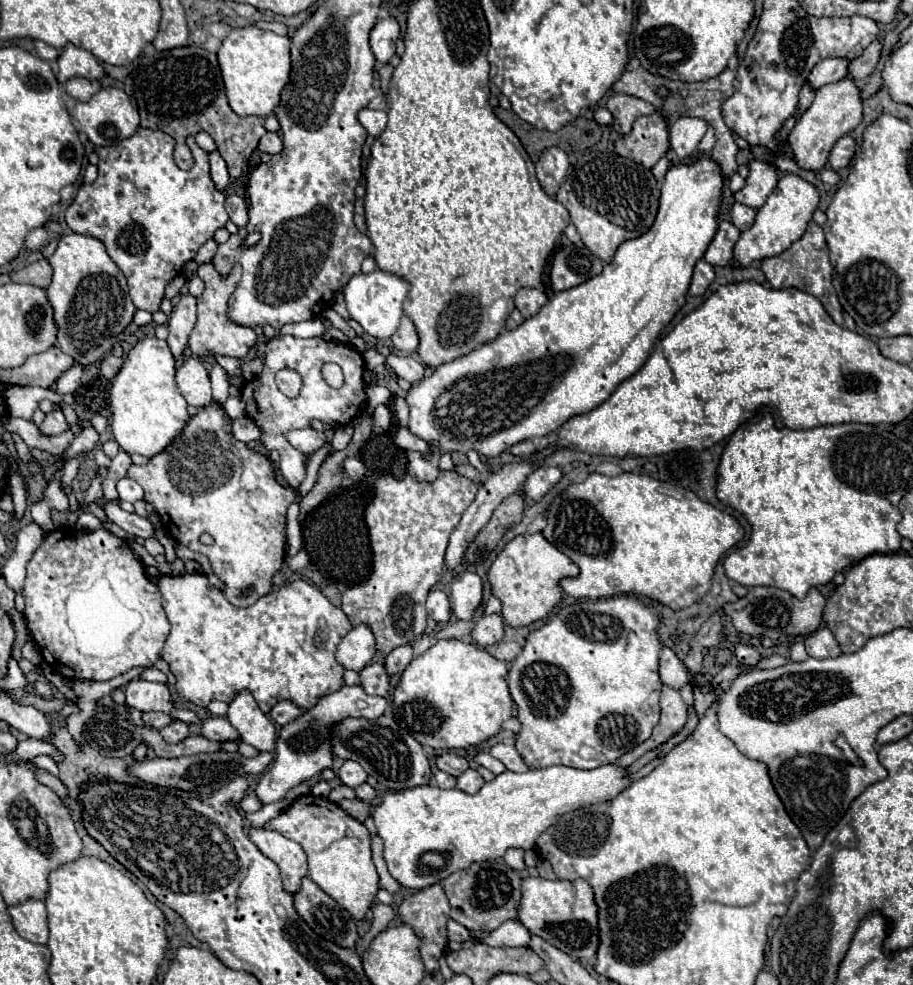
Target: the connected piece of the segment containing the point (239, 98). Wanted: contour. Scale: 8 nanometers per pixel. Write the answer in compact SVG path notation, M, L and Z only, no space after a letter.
M257 26L235 28L223 40L217 58L221 76L225 82L225 92L229 98L229 106L239 116L269 116L273 108L281 100L281 90L289 82L291 74L291 58L289 58L291 40L287 36L279 36L275 32L265 32Z

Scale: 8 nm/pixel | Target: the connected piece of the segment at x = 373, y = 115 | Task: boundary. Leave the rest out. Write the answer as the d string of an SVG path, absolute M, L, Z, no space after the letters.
M363 108L363 110L359 112L359 122L367 128L367 132L369 132L371 136L377 138L377 136L385 130L385 126L387 126L387 114L385 114L383 110Z

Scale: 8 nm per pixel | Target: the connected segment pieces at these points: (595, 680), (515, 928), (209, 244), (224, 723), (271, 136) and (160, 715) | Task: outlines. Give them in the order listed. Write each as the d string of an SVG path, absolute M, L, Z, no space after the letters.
M617 595L615 598L583 600L583 602L567 606L567 608L561 608L557 614L551 616L551 620L545 626L541 626L539 630L533 630L527 636L521 654L509 666L507 684L509 684L509 692L511 692L511 698L517 708L517 720L521 722L521 730L515 734L515 748L529 768L547 768L547 766L555 766L555 764L581 768L581 770L599 768L603 764L615 762L619 756L623 756L625 752L639 746L641 742L645 742L651 736L651 730L659 720L659 694L661 694L661 686L663 686L661 678L659 678L659 654L663 648L663 640L659 634L659 622L661 622L661 618L651 608L647 608L643 602L639 602L637 597Z
M507 920L483 938L489 946L529 946L531 934L519 920Z
M207 240L207 242L199 248L199 252L197 252L197 256L195 256L195 262L197 262L197 264L211 262L211 260L213 260L213 256L215 256L217 246L219 246L219 244L217 244L215 240Z
M211 716L207 720L203 720L201 724L201 734L209 740L217 740L217 742L227 742L227 740L239 740L239 732L231 726L229 720L221 718L221 716Z
M267 132L261 140L259 140L259 150L261 152L267 152L267 154L279 154L283 148L283 142L281 138L275 134L275 132Z
M145 712L143 720L147 724L151 724L153 728L157 728L157 730L161 730L161 728L169 726L171 722L175 722L175 718L171 714L165 714L165 712Z

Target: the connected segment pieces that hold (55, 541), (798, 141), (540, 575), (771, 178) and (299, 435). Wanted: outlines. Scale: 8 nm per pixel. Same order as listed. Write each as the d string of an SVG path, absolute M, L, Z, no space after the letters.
M63 528L45 536L27 564L23 588L25 622L41 648L43 660L67 680L111 680L135 666L153 666L169 634L169 620L161 606L159 588L147 578L143 564L133 556L125 540L109 530Z
M845 76L839 82L825 84L817 90L813 104L805 110L805 114L797 120L795 128L789 134L789 144L795 154L795 162L805 170L821 170L829 158L833 144L849 134L863 120L863 102L861 90L857 88L851 76Z
M523 534L505 544L505 548L493 560L487 576L493 596L499 598L503 604L503 622L517 628L549 616L549 612L561 600L559 580L567 576L577 576L577 572L579 568L563 552L549 544L543 534Z
M753 160L749 164L749 178L747 178L747 184L743 190L739 190L735 194L735 200L739 204L745 204L753 210L759 210L767 196L773 192L773 188L777 186L777 172L765 164L765 162L759 162L759 160Z
M307 428L307 430L293 430L293 432L289 432L287 440L289 440L297 450L301 450L301 452L305 452L305 454L313 454L317 448L323 446L325 436L323 436L323 432L317 432L317 430Z

